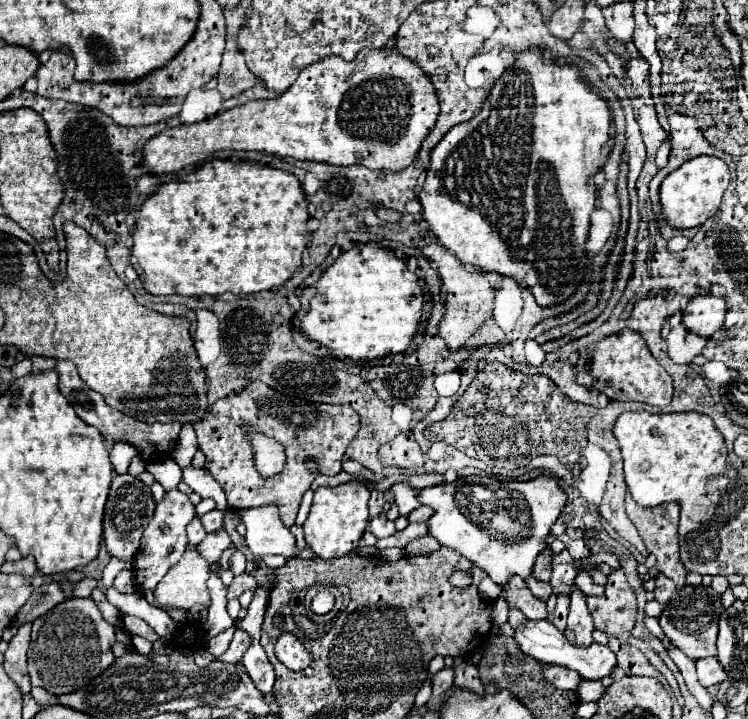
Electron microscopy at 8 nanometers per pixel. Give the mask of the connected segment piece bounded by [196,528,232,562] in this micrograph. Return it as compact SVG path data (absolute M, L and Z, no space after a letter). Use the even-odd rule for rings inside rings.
M220 528L220 530L208 534L208 536L204 538L204 542L200 542L200 544L196 546L196 550L198 550L208 562L216 562L216 560L220 558L220 554L222 554L226 548L230 548L230 546L232 546L230 536L226 534L224 528Z

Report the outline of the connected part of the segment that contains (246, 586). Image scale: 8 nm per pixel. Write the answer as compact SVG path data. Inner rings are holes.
M242 574L242 576L236 576L234 582L228 586L226 590L226 600L232 600L232 598L240 598L242 592L246 590L254 590L256 586L256 578L250 576L250 574Z

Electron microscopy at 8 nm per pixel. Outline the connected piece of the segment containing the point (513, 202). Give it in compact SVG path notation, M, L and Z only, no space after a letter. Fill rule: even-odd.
M520 54L520 58L508 68L508 72L502 74L502 78L492 86L490 96L486 100L486 106L482 106L482 114L474 116L470 122L462 122L454 126L442 142L434 148L434 160L430 158L430 168L426 174L426 180L422 184L422 190L418 192L418 202L422 204L422 218L428 222L430 232L438 238L438 242L450 250L460 262L472 264L476 268L482 268L486 272L500 272L516 280L526 280L528 288L532 290L536 302L540 306L550 306L566 300L570 294L574 294L578 282L582 282L584 268L588 264L584 242L588 238L588 226L590 226L590 214L596 208L596 184L594 174L604 166L606 156L612 150L612 138L610 138L610 110L606 100L600 96L600 92L592 88L588 82L582 80L580 72L574 66L568 64L556 64L556 60L544 62L540 54Z

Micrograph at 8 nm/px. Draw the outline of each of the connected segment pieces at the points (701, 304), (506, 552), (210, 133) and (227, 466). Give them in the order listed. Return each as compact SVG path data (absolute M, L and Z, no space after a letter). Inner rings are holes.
M712 294L696 296L688 302L686 310L682 312L682 324L694 334L710 338L722 328L726 312L728 308L722 298L716 298Z
M464 476L464 478L458 478L458 480L450 482L450 484L438 484L438 486L430 486L430 488L420 488L420 490L418 490L418 502L424 504L424 506L430 506L430 508L434 510L434 514L432 514L430 520L428 520L428 534L430 534L432 538L436 538L436 540L440 542L440 546L446 546L446 548L456 550L460 556L464 556L466 560L470 560L470 562L474 562L476 566L480 566L496 584L504 586L512 574L518 574L518 576L526 578L526 576L532 572L534 558L536 558L544 548L548 548L546 538L548 538L548 534L550 534L550 526L552 526L554 520L558 518L558 512L562 512L564 502L566 502L566 494L558 488L558 482L556 482L552 476L538 476L538 478L528 480L528 482L514 482L514 480L506 482L506 480L498 480L498 478L494 478L494 476Z
M364 48L352 62L342 62L338 56L314 62L298 74L290 90L274 100L250 100L242 106L220 112L210 120L166 128L144 144L142 166L150 174L162 176L176 174L190 164L200 164L218 150L258 150L282 158L290 156L296 160L316 160L336 166L364 164L372 170L400 170L414 160L422 140L434 128L438 110L436 90L414 62L398 52L388 56L382 48Z
M250 382L242 392L216 400L206 416L194 424L194 430L200 450L206 454L206 470L224 488L228 506L232 510L248 510L276 504L284 526L290 528L296 520L302 494L310 490L310 484L316 478L316 474L304 466L304 460L314 458L318 462L318 470L328 476L342 472L342 456L352 438L358 434L360 424L356 410L350 406L330 406L288 398L262 382ZM244 426L252 426L284 446L286 464L280 474L270 478L258 474L254 450Z

